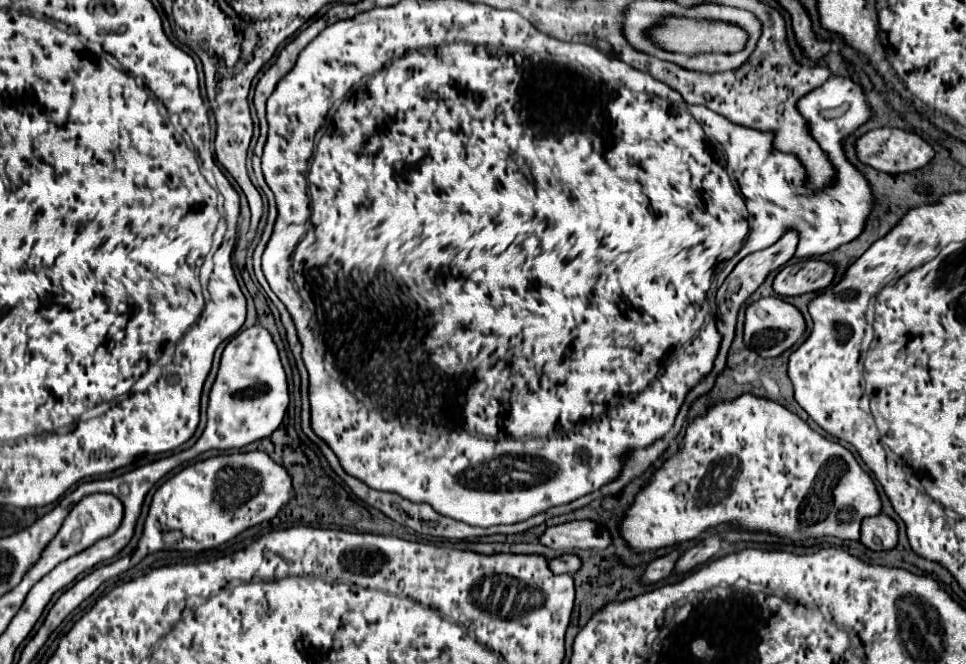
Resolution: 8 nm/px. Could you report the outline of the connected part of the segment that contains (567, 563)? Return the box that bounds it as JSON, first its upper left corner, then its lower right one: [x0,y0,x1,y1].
[549,554,583,574]

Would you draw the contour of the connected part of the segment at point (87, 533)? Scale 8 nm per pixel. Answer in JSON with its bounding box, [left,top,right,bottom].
[53,494,123,548]

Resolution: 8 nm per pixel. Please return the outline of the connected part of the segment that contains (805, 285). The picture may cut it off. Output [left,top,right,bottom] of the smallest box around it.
[773,260,835,296]

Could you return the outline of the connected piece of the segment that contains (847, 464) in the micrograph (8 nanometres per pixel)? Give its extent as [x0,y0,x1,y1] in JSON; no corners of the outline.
[621,394,881,552]

